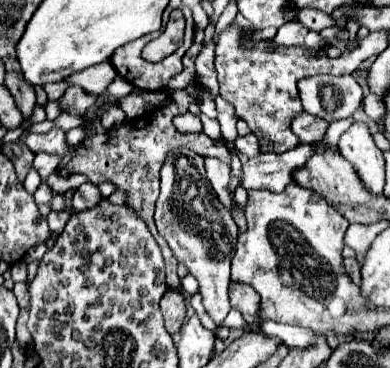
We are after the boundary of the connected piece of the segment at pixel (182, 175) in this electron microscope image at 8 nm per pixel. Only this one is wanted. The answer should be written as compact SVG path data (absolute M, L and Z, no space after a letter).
M191 150L167 154L161 166L161 194L155 206L155 224L177 260L185 262L189 272L199 280L203 306L215 324L221 324L231 310L227 290L239 228L231 212L219 202L211 184L205 180L203 158L199 154Z

